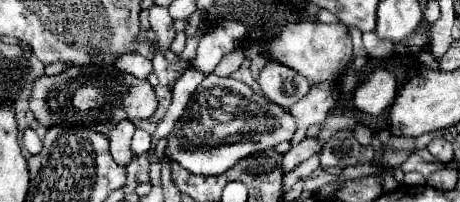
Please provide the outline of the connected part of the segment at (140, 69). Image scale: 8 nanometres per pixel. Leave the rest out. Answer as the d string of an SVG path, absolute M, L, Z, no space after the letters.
M126 54L126 56L118 58L118 62L114 66L136 78L148 78L152 74L152 60L140 56L140 54Z

